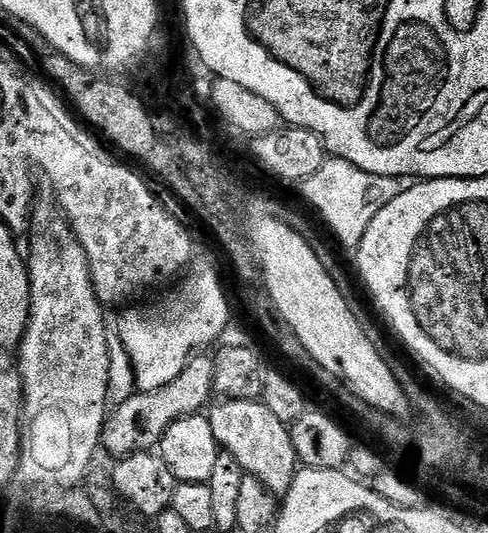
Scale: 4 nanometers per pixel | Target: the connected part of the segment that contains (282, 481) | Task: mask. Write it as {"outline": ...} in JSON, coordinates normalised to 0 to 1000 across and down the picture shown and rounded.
{"outline":[[[537,750],[467,752],[434,758],[428,767],[436,816],[455,848],[494,869],[500,889],[527,899],[568,936],[588,931],[609,886],[609,859],[592,797],[568,786]]]}

